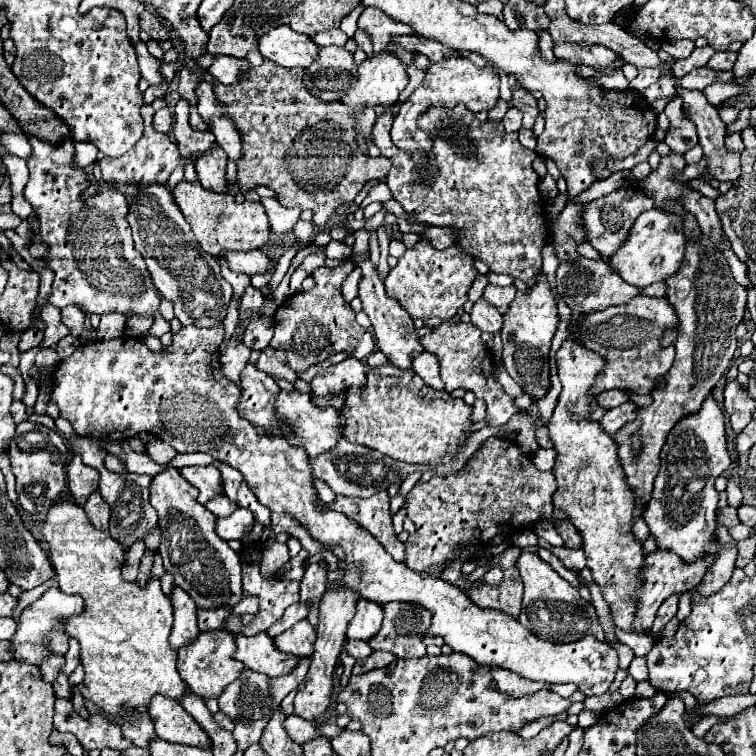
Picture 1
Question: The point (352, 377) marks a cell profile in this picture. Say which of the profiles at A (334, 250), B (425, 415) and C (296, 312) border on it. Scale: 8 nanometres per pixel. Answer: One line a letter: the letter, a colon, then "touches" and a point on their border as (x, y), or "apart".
A: apart
B: touches (357, 385)
C: touches (356, 358)

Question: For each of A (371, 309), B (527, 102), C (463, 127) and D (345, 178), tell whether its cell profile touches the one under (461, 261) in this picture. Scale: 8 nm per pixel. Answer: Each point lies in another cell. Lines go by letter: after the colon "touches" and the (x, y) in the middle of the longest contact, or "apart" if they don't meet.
A: touches (397, 302)
B: apart
C: touches (465, 252)
D: apart

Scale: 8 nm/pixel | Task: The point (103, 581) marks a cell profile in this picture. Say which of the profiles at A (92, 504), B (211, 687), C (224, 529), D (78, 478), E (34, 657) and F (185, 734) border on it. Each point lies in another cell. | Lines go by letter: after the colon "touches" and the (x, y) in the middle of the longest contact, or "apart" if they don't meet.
A: touches (90, 520)
B: touches (179, 674)
C: apart
D: touches (76, 502)
E: touches (73, 595)
F: touches (160, 694)

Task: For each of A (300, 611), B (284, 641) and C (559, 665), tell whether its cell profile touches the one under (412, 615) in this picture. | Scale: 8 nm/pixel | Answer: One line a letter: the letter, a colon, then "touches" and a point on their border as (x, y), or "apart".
A: apart
B: apart
C: touches (405, 601)

